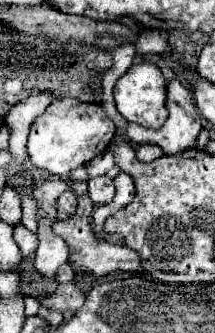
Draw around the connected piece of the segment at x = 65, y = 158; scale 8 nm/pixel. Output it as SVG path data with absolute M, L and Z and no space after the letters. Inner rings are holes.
M60 98L54 100L46 108L46 112L30 126L26 150L34 166L48 170L50 174L56 174L60 178L68 178L72 170L106 152L114 134L116 126L100 104L84 104L74 98Z

